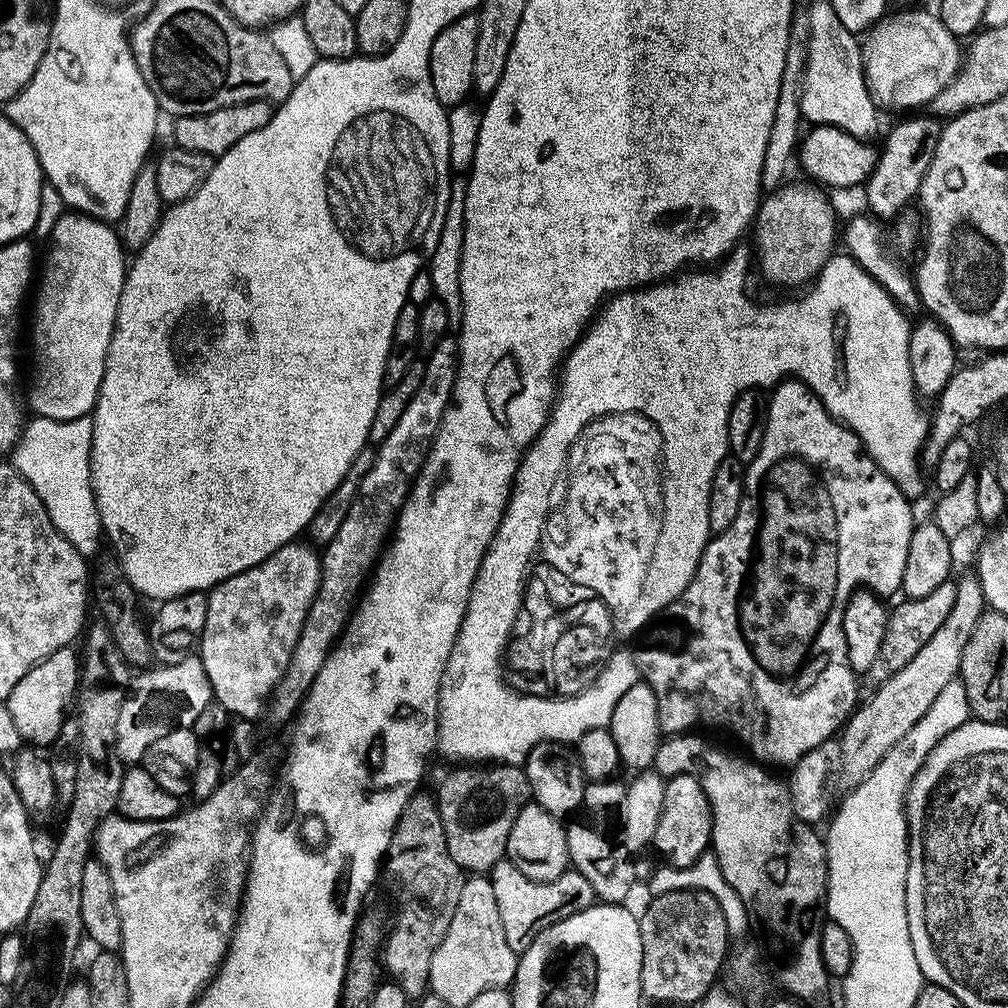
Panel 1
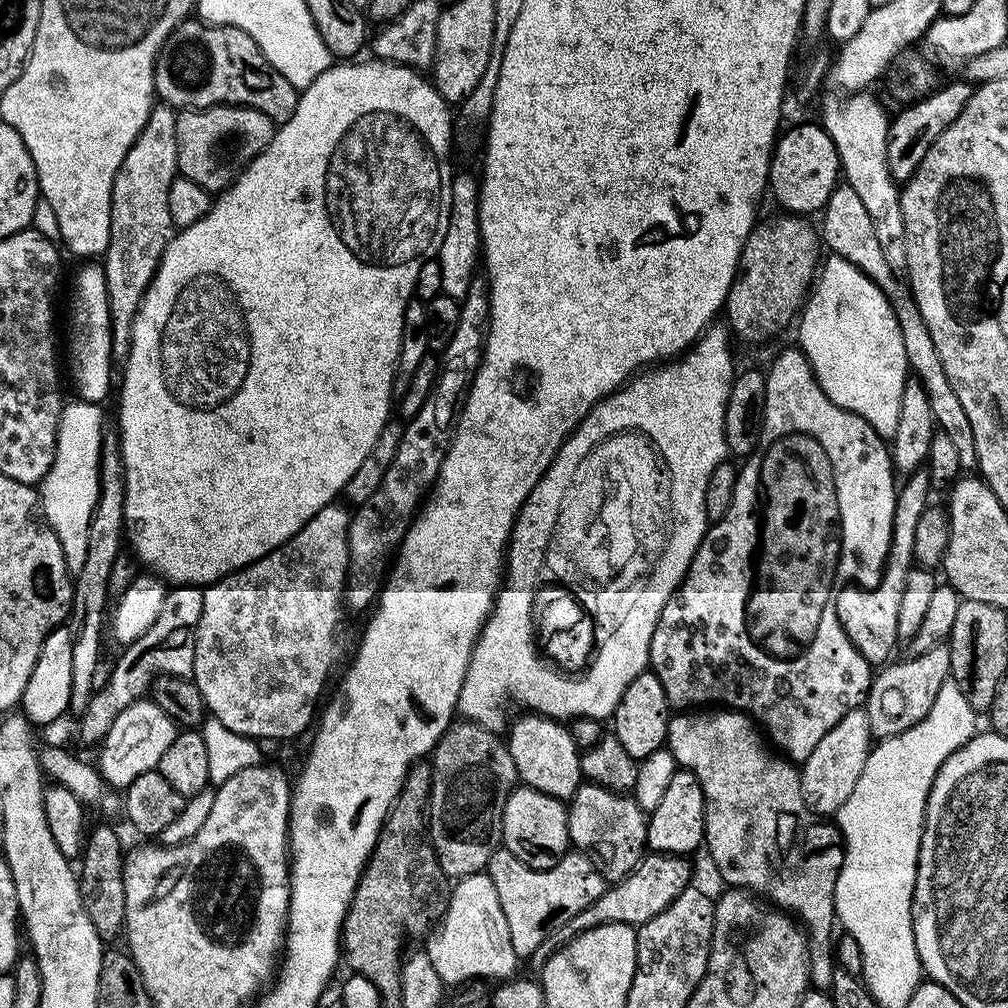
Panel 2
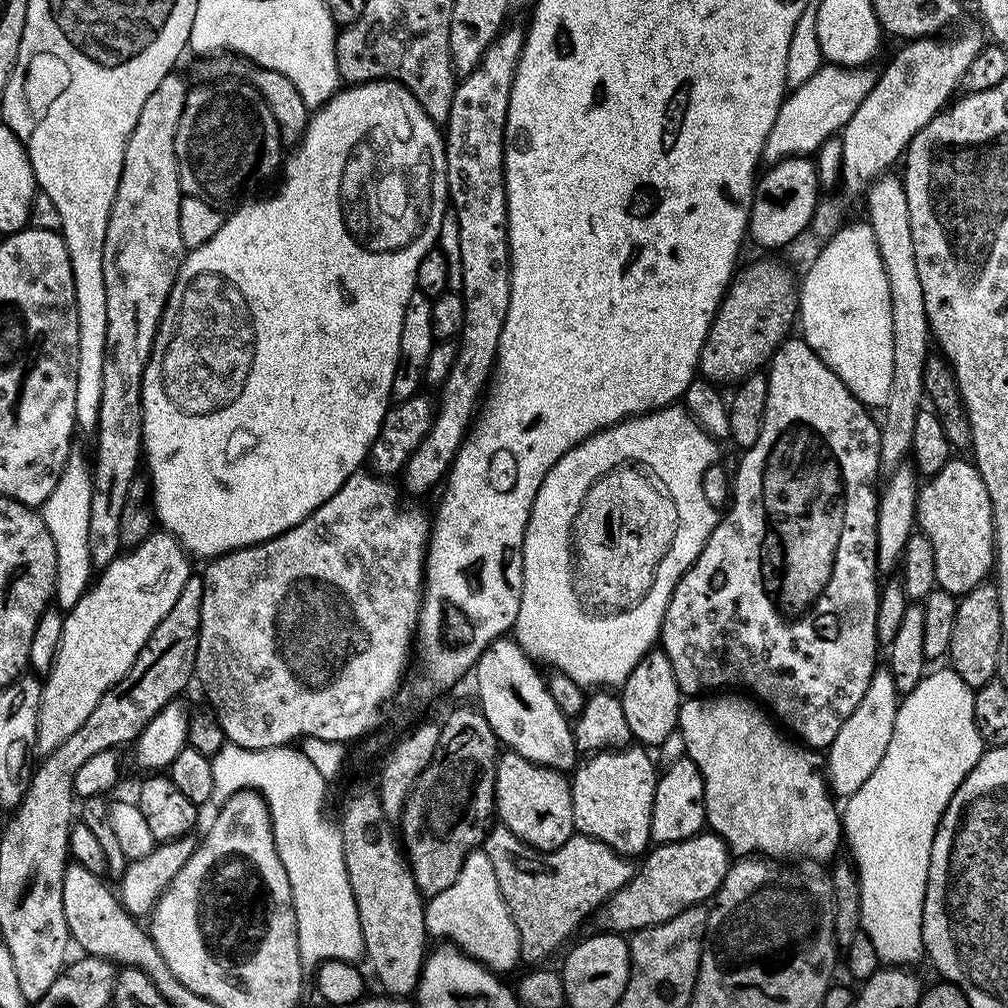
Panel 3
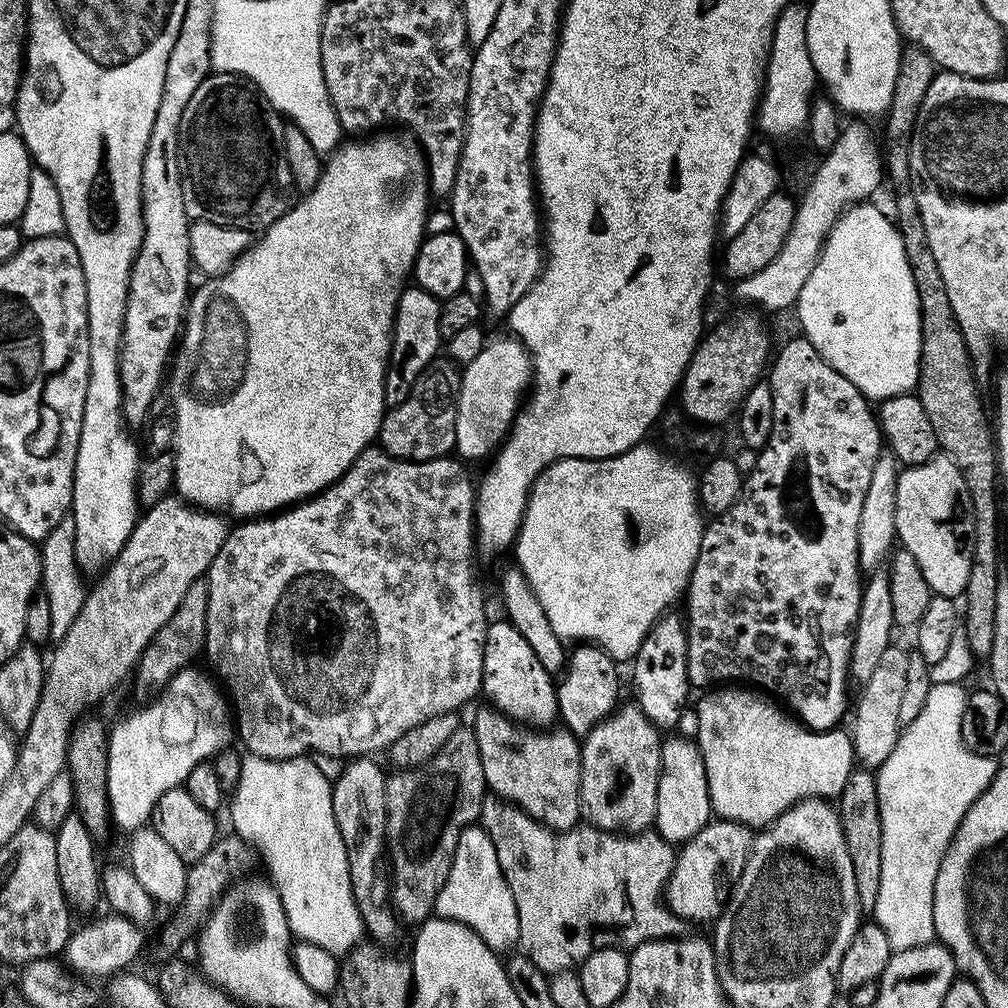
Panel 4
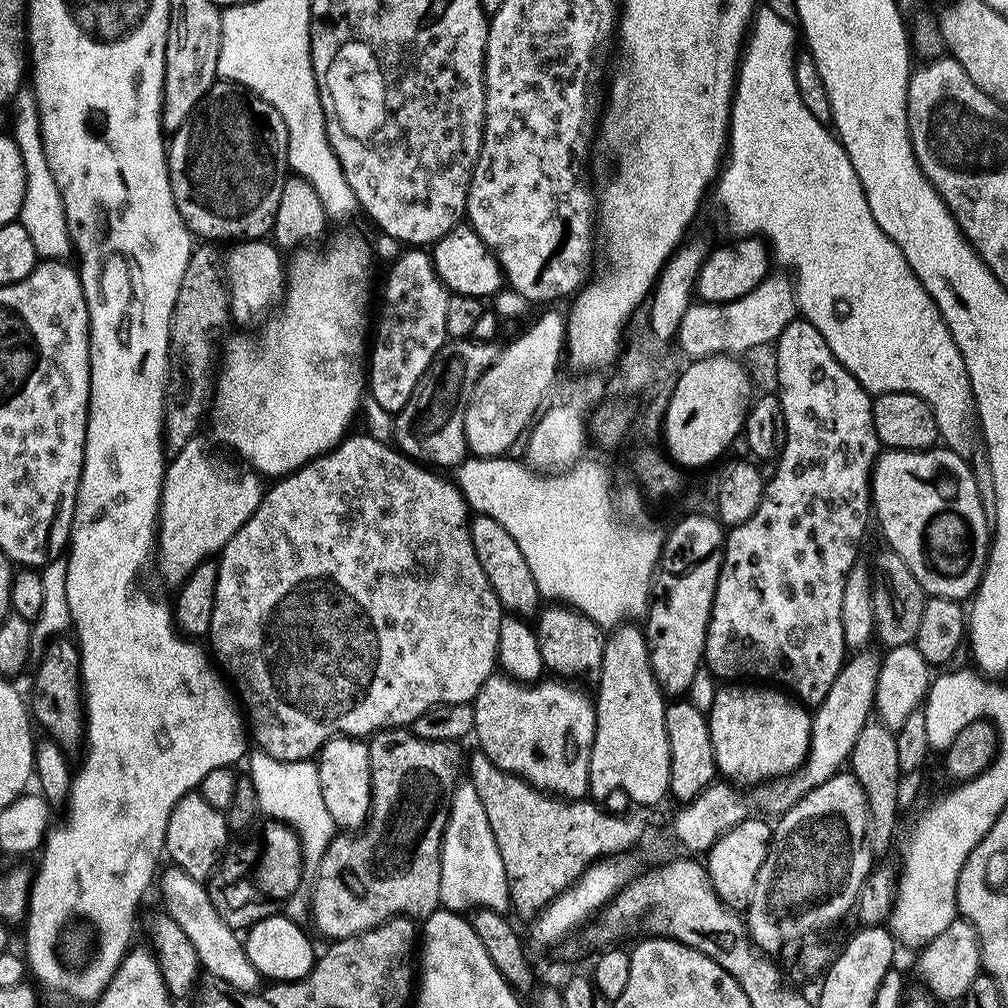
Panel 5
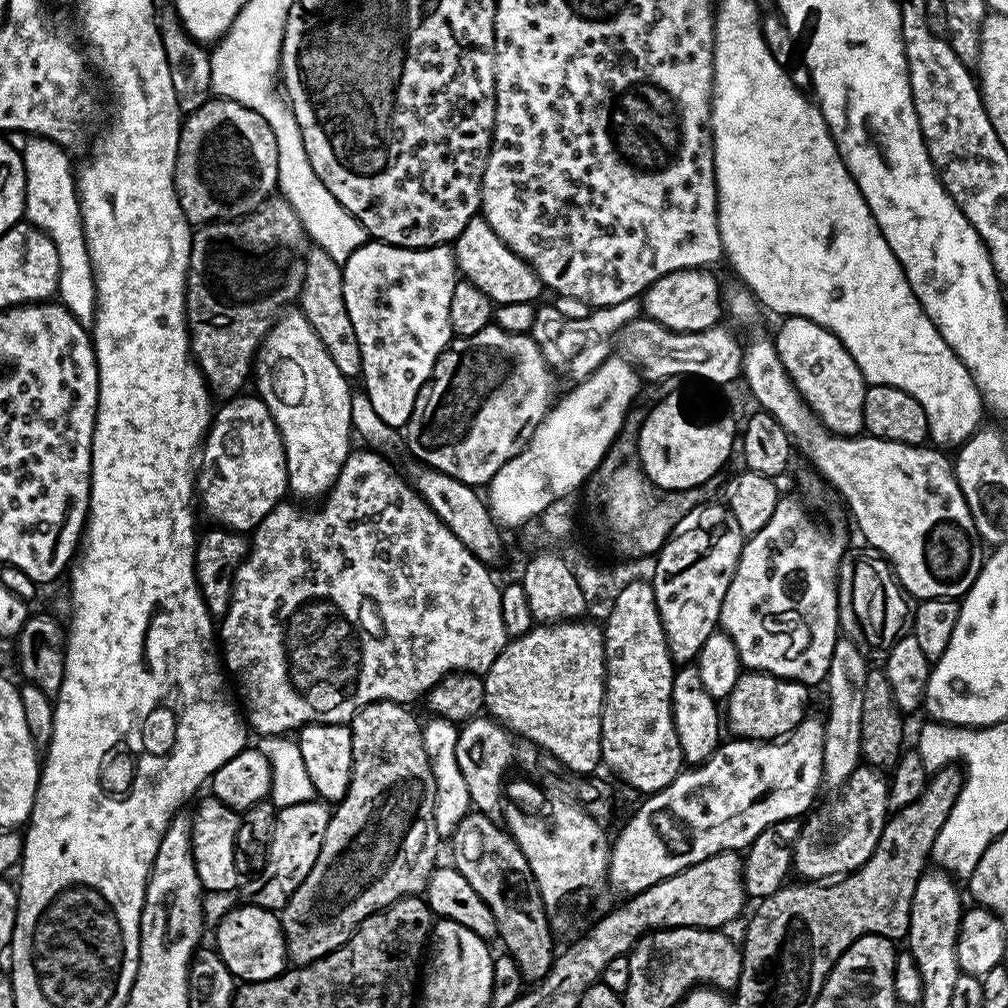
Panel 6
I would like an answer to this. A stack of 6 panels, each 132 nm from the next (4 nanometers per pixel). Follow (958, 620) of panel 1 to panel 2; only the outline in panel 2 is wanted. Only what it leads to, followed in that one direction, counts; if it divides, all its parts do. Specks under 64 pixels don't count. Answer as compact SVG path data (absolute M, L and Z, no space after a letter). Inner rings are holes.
M947 643L935 644L930 650L926 650L926 654L909 655L907 659L901 664L889 663L875 673L866 701L873 737L897 736L910 730L910 726L922 722L922 718L930 714L934 698L938 698L938 690L942 690L942 686L951 677L952 667Z

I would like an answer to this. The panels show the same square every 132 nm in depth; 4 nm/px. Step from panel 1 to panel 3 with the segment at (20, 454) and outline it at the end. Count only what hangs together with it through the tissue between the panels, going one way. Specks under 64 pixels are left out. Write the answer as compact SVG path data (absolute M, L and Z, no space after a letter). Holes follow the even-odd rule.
M77 454L69 455L66 466L58 478L58 486L54 486L54 494L46 498L42 506L42 515L46 522L46 530L50 530L50 538L54 538L54 554L56 555L56 590L54 600L61 609L73 608L90 587L94 576L92 555L90 554L90 498L92 497L92 473L89 461L84 461Z

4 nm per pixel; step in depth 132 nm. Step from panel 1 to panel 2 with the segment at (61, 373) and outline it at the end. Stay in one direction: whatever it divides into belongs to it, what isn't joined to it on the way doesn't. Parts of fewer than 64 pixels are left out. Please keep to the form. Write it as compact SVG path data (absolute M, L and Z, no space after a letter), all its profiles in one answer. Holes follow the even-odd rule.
M96 262L96 264L84 264L76 272L76 277L72 280L72 293L68 296L68 368L66 364L66 372L72 375L72 388L76 391L75 395L81 400L86 402L94 402L100 404L104 402L104 399L108 396L108 391L113 391L114 388L114 376L112 380L112 367L114 367L114 361L112 359L112 319L110 318L110 302L108 301L108 295L106 294L106 274L104 273L103 263Z

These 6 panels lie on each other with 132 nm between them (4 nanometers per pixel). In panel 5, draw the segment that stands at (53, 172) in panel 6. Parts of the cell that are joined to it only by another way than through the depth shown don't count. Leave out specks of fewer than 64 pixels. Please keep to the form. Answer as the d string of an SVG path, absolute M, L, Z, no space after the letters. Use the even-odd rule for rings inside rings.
M21 86L12 97L10 108L13 108L10 135L22 154L22 166L26 178L18 222L26 226L26 234L30 234L30 242L34 242L34 250L41 261L64 260L67 252L73 251L74 245L72 235L68 233L66 210L62 202L62 194L58 190L58 182L54 174L50 174L50 162L46 162L40 125L40 107L31 87Z

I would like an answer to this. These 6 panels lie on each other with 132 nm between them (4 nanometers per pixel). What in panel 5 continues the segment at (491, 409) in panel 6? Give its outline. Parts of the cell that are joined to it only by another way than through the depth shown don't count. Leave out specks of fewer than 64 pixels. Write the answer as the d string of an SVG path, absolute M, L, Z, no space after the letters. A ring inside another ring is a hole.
M475 338L453 340L445 343L439 356L433 360L428 371L420 380L420 385L414 390L410 402L402 411L394 416L394 444L405 456L424 466L431 466L436 470L455 469L469 455L466 440L466 412L479 378L496 361L498 348L495 343L481 342Z

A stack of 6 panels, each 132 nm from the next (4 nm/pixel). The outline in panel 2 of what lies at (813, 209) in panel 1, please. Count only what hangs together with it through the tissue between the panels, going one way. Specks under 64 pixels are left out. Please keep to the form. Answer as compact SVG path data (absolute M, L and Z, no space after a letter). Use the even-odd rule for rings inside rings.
M800 214L779 215L773 220L761 219L753 227L728 291L727 327L735 339L737 336L748 344L760 344L778 335L792 319L792 323L797 319L822 260L822 240L817 229L812 229L811 219Z

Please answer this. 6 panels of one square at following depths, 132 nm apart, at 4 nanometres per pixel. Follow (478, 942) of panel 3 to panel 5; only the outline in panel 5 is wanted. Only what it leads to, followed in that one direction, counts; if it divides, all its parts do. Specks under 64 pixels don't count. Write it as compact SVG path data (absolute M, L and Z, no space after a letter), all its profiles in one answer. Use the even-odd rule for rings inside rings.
M471 782L457 783L452 792L448 825L444 828L444 841L440 847L440 902L447 911L457 914L481 908L504 912L510 904L502 854L498 854L498 842L494 842L490 822L486 822L486 809L478 802L478 790L474 790Z

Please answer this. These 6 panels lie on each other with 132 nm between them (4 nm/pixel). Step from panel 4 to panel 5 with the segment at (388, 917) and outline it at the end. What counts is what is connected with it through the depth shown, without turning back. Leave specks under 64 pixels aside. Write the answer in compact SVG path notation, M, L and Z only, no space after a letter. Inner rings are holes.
M335 736L333 740L326 741L320 747L318 759L315 761L318 770L318 782L322 782L322 798L326 801L326 810L330 810L330 818L335 822L337 829L340 830L360 830L368 823L368 815L372 813L372 783L370 782L370 750L363 739L354 736Z

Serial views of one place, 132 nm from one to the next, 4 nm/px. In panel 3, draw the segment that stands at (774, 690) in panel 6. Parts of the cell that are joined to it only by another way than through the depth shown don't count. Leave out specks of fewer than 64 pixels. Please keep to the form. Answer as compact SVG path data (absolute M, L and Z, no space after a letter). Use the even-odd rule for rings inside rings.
M701 694L680 705L678 729L685 739L687 759L693 760L702 774L707 827L724 839L729 853L740 858L759 854L771 858L789 856L792 862L828 862L839 850L840 840L842 844L842 816L832 805L821 753L793 742L759 703L743 698L748 699L740 694Z

